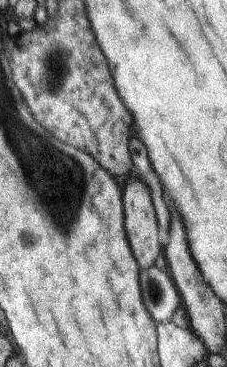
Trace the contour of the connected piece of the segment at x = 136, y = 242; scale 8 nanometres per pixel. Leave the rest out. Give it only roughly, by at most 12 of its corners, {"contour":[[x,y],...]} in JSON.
{"contour":[[130,177],[122,191],[124,228],[140,268],[164,240],[149,187]]}

